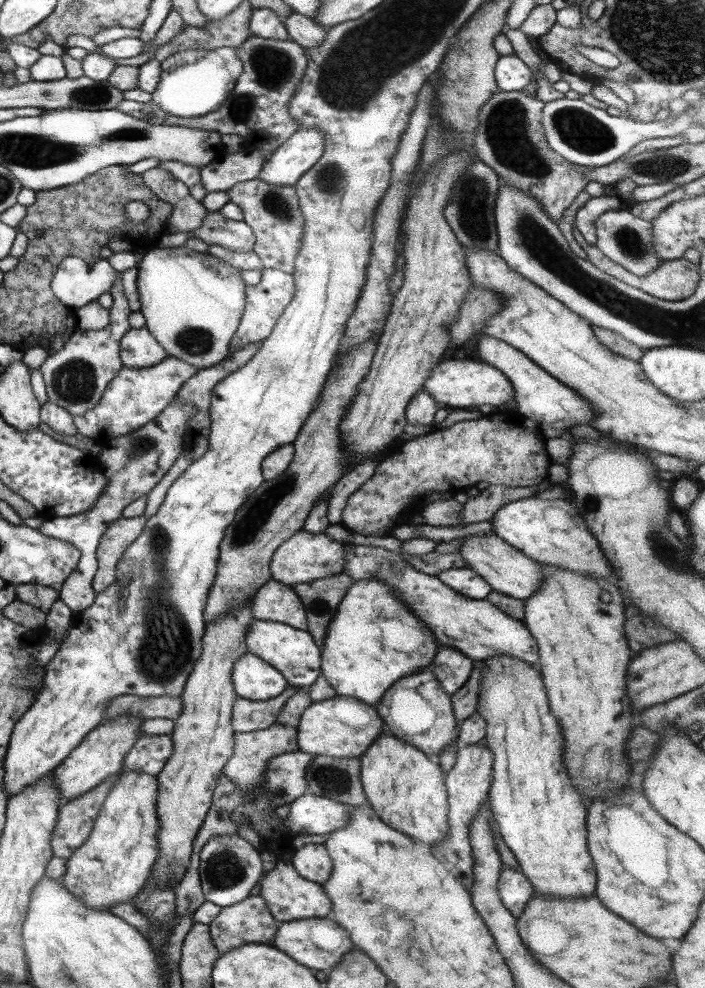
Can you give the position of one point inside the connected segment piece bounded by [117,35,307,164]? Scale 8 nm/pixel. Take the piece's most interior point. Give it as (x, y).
(256, 109)

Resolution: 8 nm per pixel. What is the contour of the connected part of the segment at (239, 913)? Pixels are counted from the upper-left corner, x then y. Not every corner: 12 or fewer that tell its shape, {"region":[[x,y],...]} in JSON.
{"region":[[259,895],[221,908],[208,924],[223,954],[271,945],[279,922]]}

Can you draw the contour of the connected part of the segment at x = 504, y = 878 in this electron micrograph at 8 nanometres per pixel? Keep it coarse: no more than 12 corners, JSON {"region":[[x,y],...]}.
{"region":[[503,865],[498,897],[516,919],[534,891],[518,869]]}

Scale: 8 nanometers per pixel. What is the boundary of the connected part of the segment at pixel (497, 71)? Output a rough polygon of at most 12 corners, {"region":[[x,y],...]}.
{"region":[[513,54],[499,56],[494,69],[498,92],[518,92],[532,80]]}

